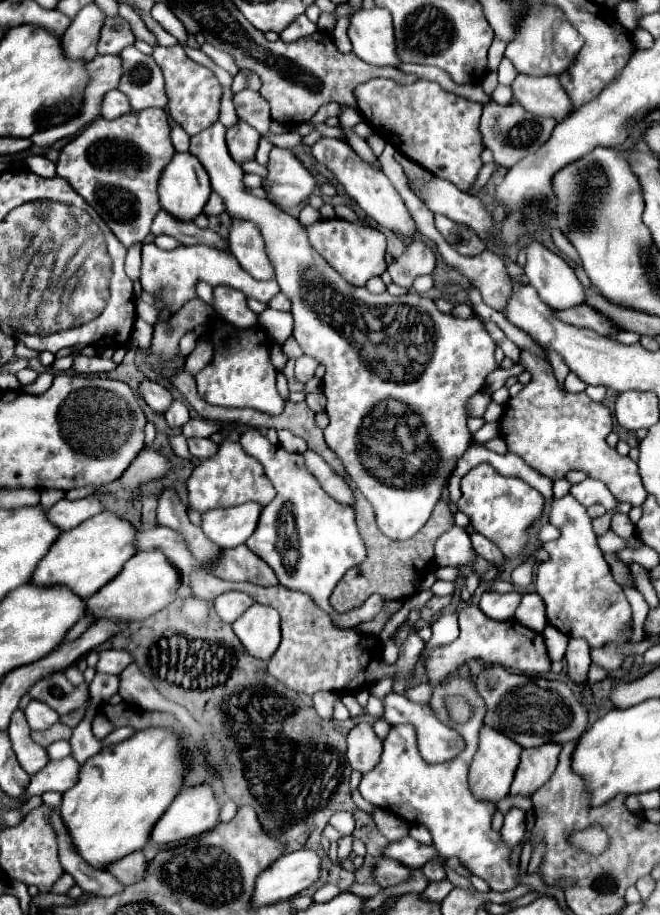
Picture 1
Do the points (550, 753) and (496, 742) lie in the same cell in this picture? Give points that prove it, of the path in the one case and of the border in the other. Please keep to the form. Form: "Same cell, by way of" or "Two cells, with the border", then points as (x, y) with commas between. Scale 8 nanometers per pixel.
Two cells, with the border (509, 796), (510, 786), (513, 782), (515, 771), (519, 766), (523, 748)

